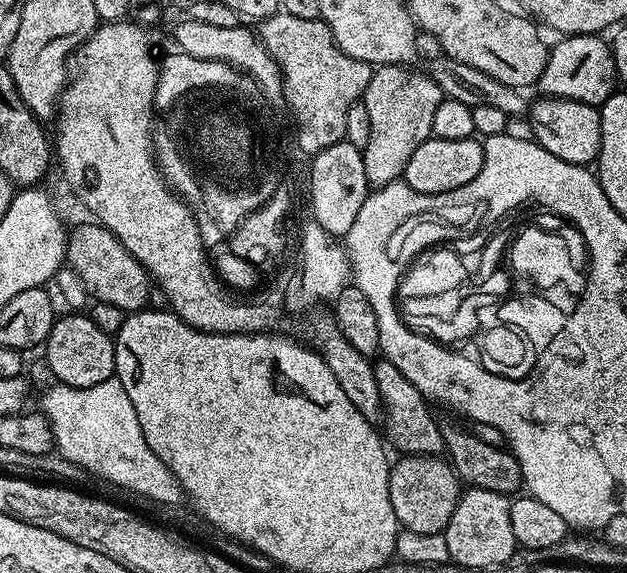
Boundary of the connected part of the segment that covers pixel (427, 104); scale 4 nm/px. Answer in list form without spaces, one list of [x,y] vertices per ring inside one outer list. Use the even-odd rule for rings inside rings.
[[[409,64],[380,65],[371,72],[370,82],[366,88],[364,103],[368,107],[368,143],[363,147],[364,175],[368,175],[371,186],[381,187],[393,185],[406,172],[408,159],[412,159],[412,151],[420,147],[420,143],[430,140],[432,136],[432,115],[436,115],[436,107],[444,99],[442,89],[430,76],[429,72],[410,69]]]

